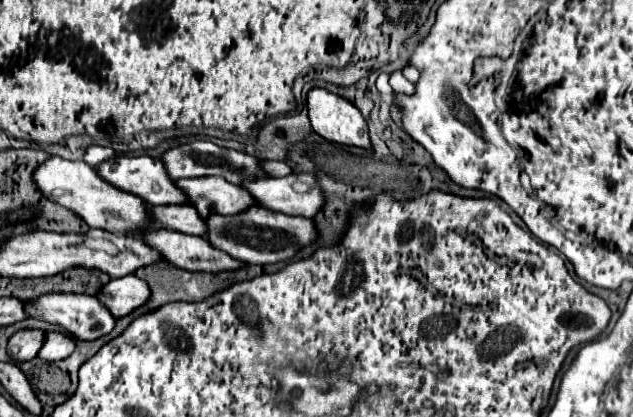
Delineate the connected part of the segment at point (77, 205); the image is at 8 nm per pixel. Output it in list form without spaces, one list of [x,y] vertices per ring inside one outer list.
[[[49,156],[43,164],[39,164],[35,168],[33,182],[45,198],[75,212],[91,228],[103,228],[103,230],[117,232],[117,234],[135,234],[141,228],[151,226],[151,220],[147,220],[147,214],[145,214],[145,202],[139,196],[127,194],[127,192],[107,184],[83,160],[71,162],[61,156]]]

